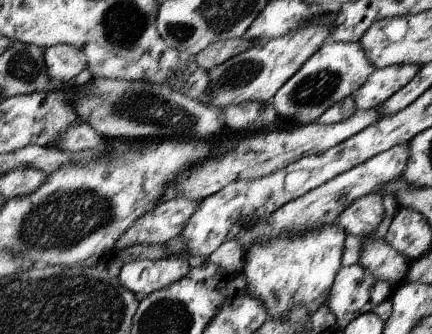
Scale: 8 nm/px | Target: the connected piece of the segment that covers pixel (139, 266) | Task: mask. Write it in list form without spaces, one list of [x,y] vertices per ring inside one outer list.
[[[138,258],[122,266],[119,281],[140,301],[153,292],[169,287],[184,278],[190,270],[188,258]]]

